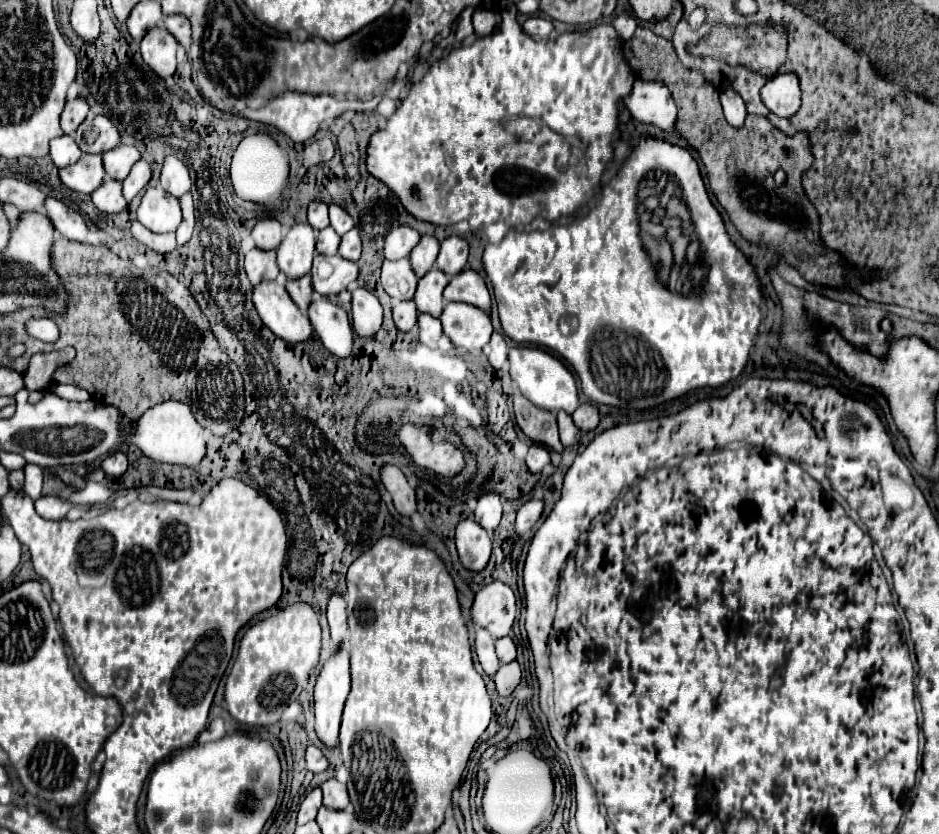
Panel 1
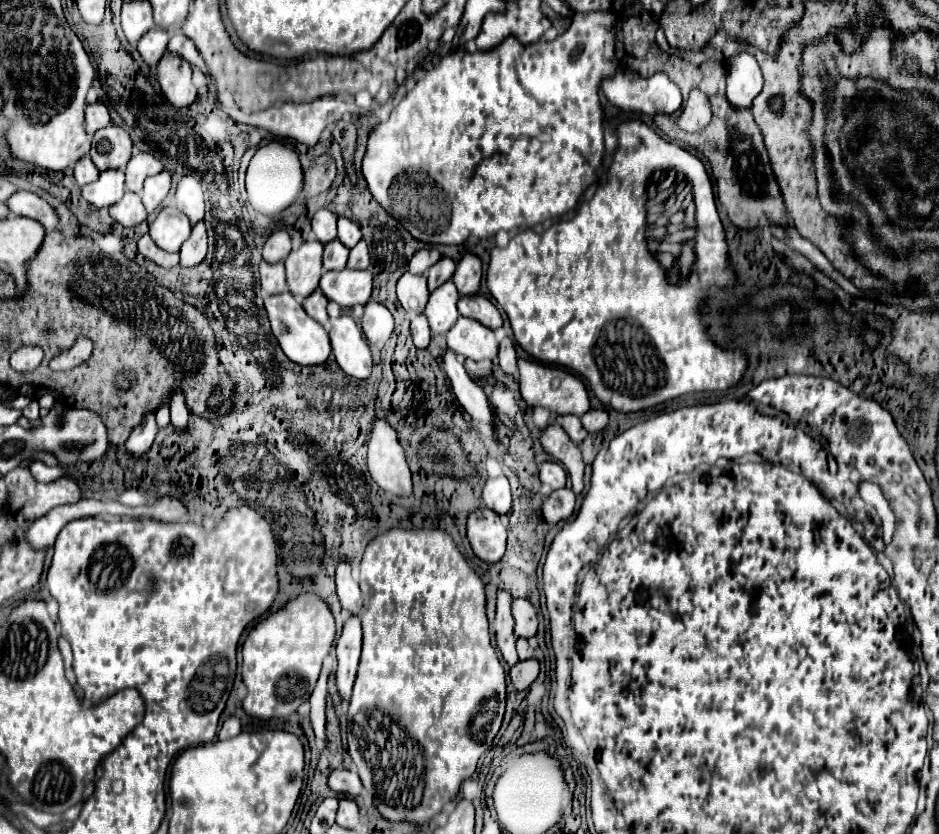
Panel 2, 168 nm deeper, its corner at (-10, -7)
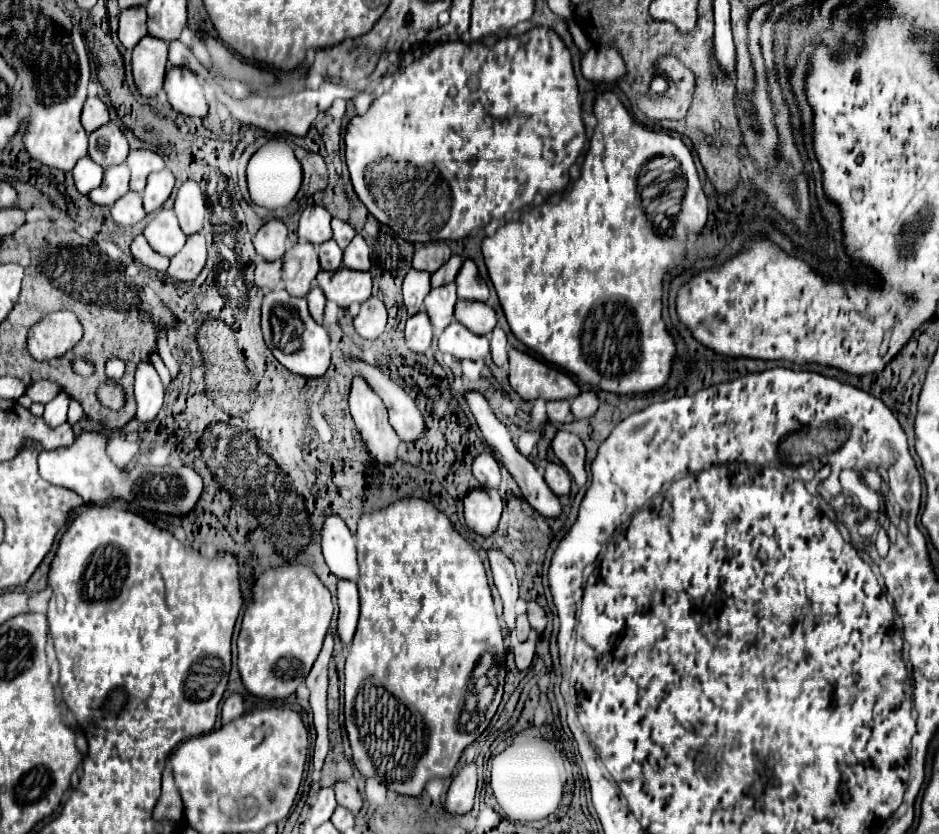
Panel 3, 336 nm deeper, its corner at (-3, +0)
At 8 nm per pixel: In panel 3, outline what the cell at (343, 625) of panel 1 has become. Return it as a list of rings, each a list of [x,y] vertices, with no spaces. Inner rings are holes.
[[[329,514],[323,522],[323,556],[327,566],[337,578],[357,580],[357,550],[355,538],[345,520],[337,514]]]

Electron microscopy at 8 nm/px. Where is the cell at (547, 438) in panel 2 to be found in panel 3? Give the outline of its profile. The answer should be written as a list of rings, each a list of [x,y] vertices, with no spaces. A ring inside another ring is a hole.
[[[557,432],[553,440],[553,452],[561,460],[561,464],[567,468],[567,472],[573,476],[577,486],[585,486],[587,482],[587,472],[585,472],[585,458],[587,458],[587,448],[583,440],[577,434],[571,432]]]

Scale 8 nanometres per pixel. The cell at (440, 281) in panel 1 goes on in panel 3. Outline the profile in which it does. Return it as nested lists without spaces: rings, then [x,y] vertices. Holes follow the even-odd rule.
[[[445,284],[433,288],[425,298],[425,310],[431,318],[435,334],[443,332],[453,322],[453,308],[455,308],[455,284]]]

